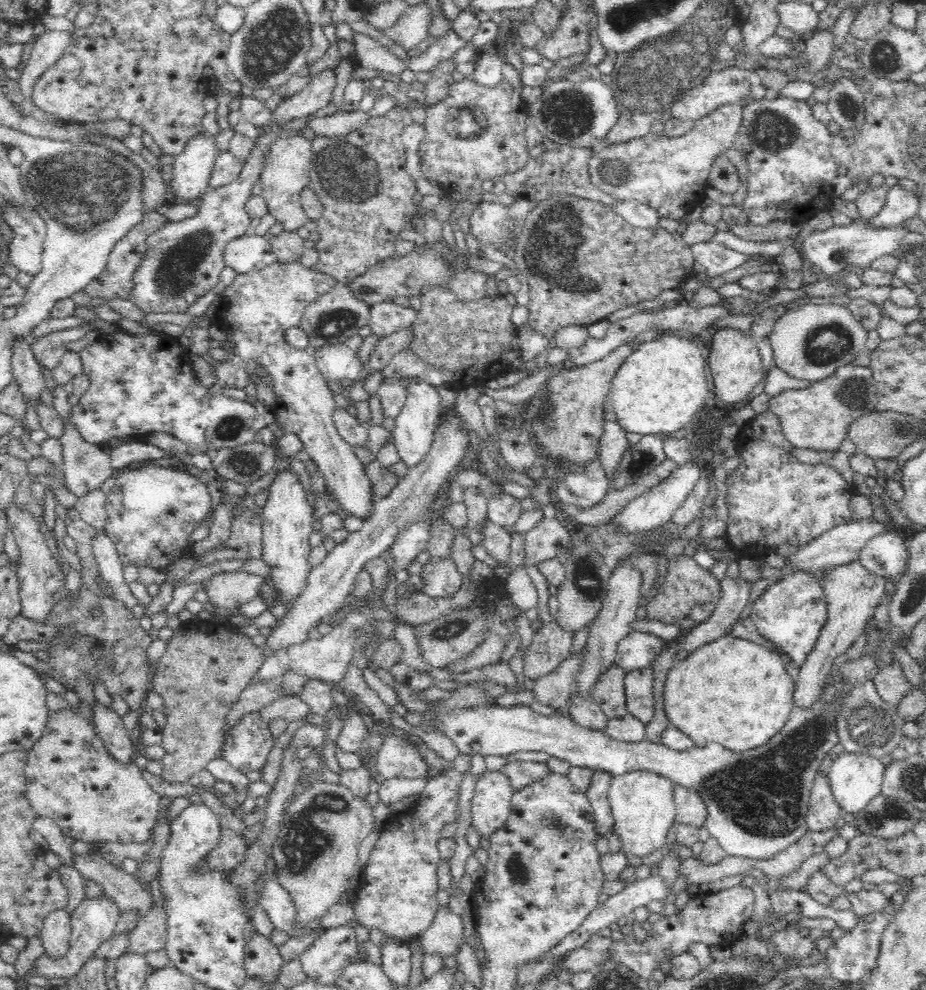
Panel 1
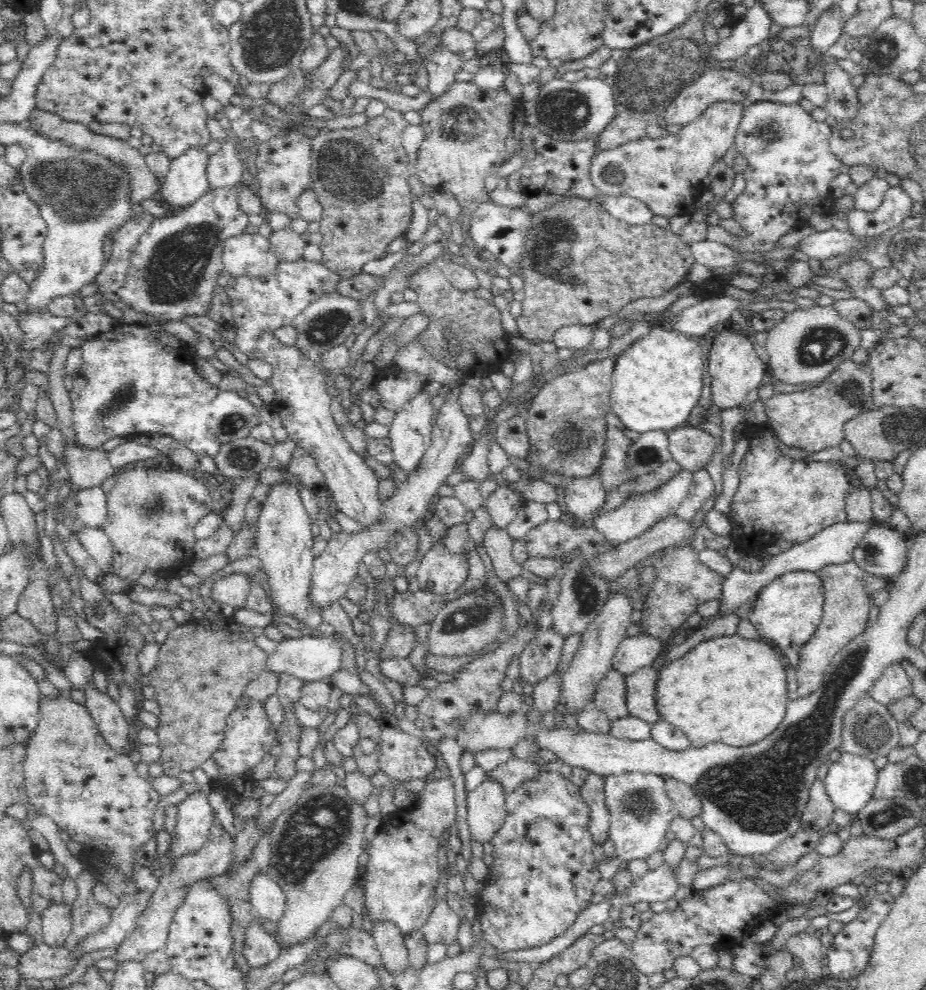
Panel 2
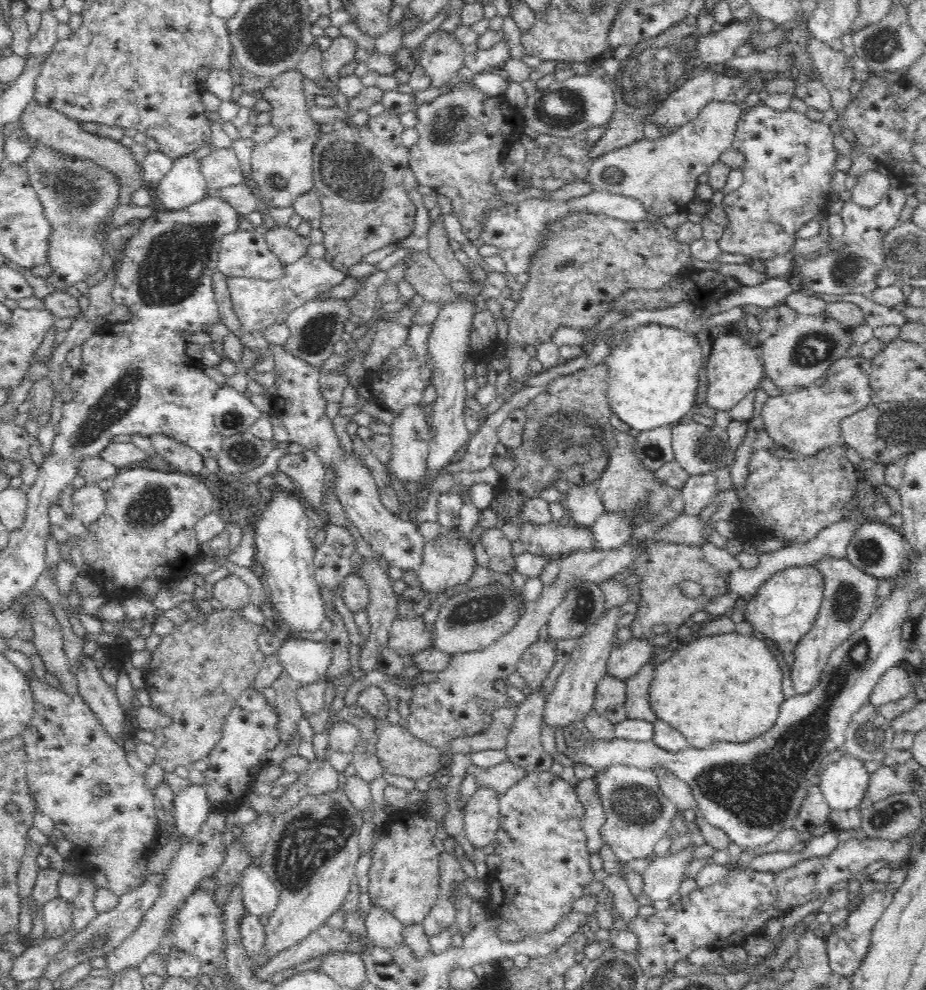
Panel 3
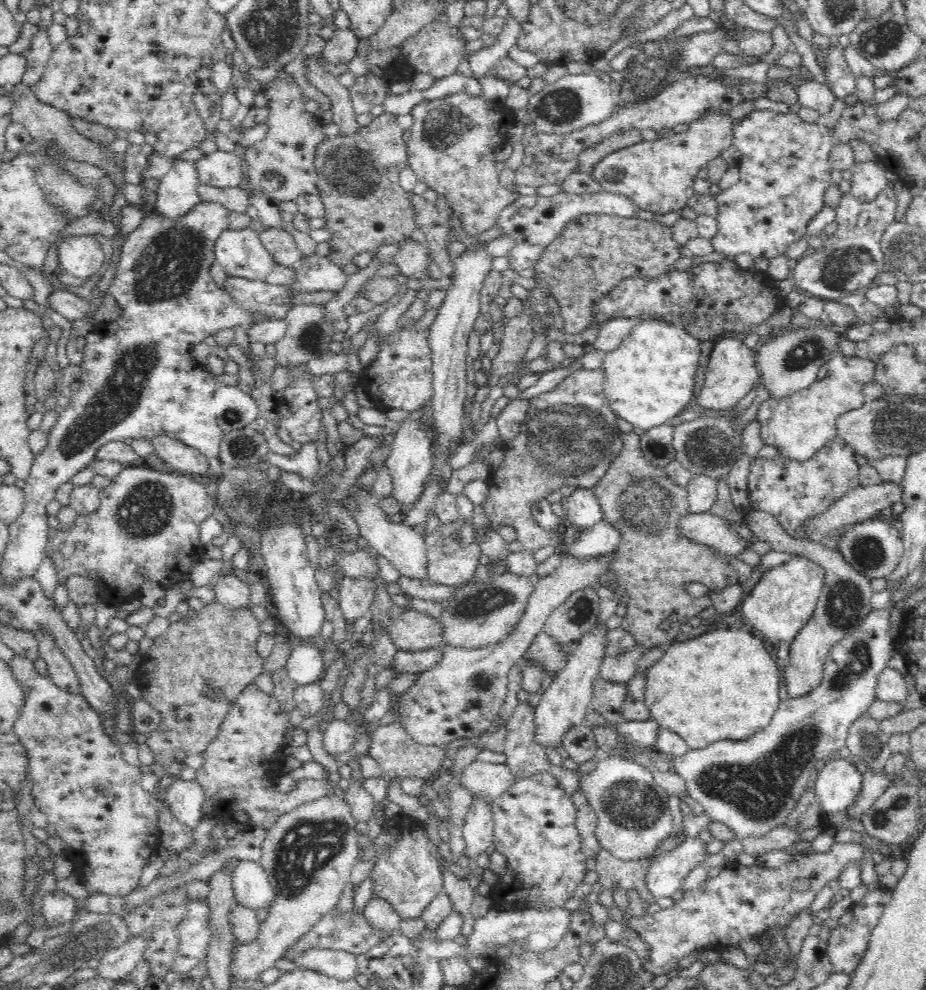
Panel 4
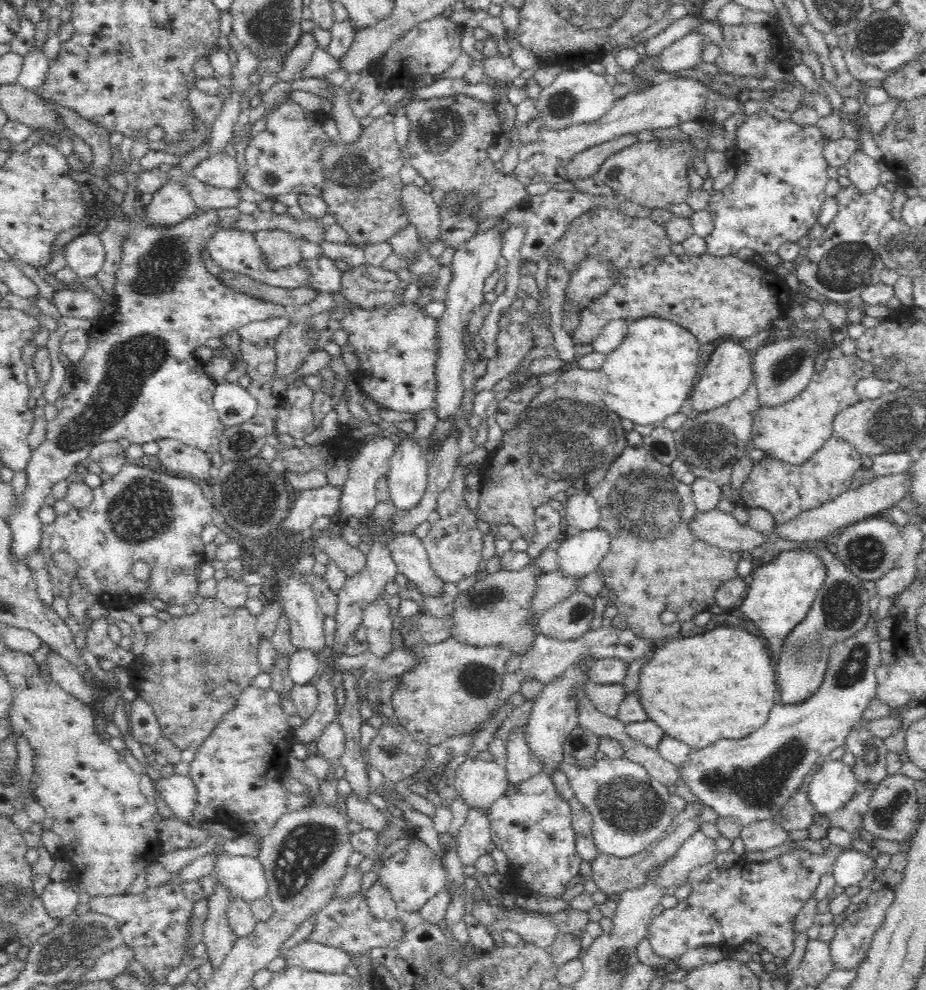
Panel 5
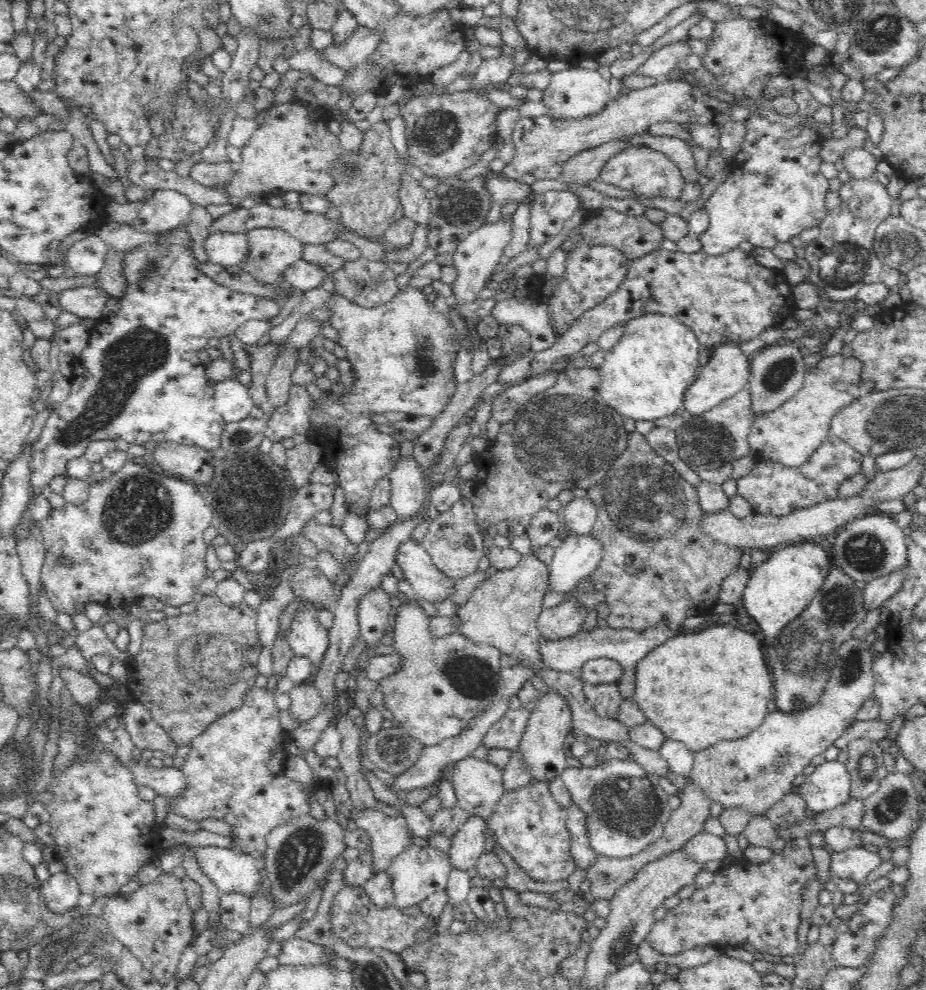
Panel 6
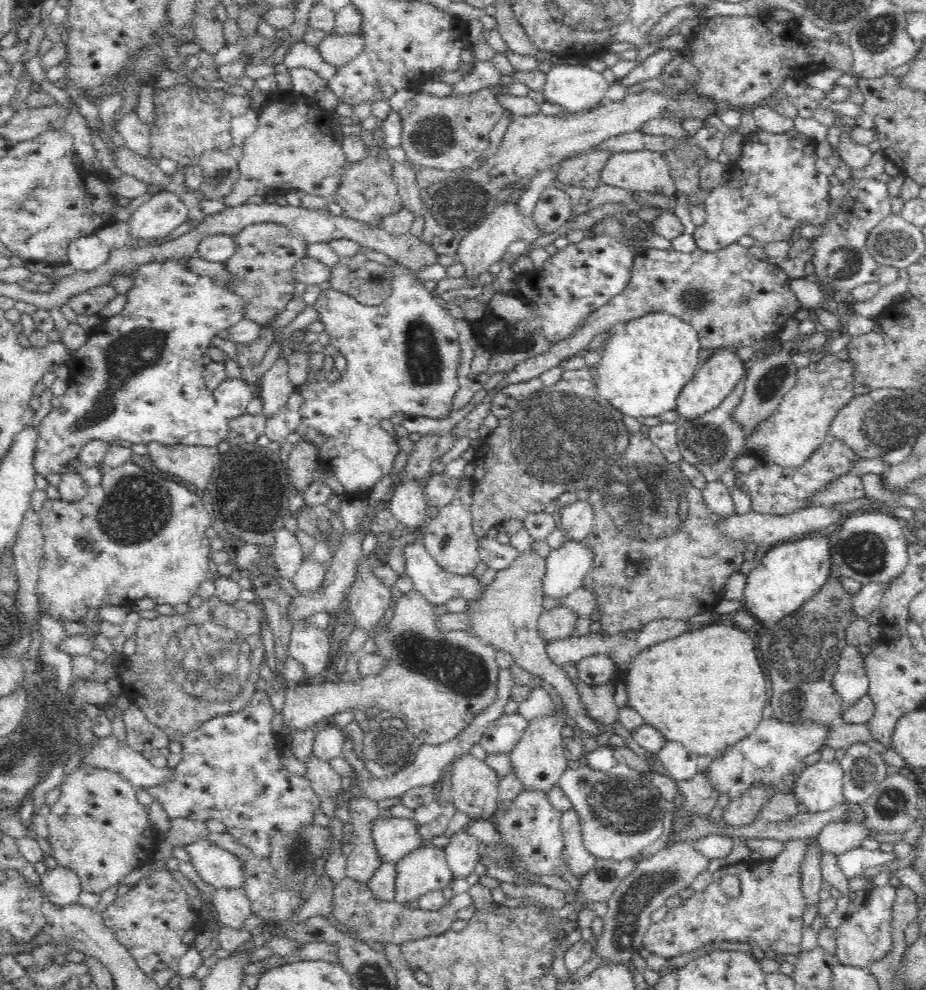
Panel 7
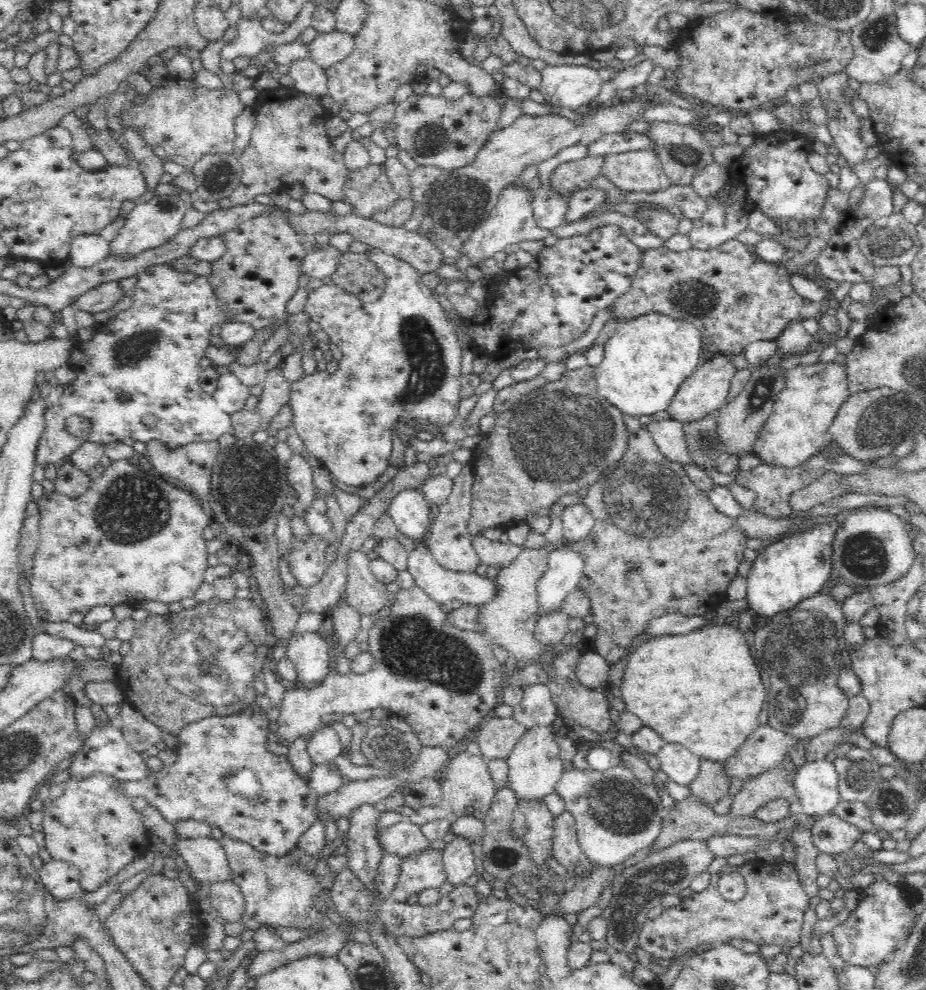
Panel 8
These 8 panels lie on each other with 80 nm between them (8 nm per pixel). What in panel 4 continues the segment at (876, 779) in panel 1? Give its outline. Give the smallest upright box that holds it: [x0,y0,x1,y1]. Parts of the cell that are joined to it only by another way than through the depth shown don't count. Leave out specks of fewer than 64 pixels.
[813,759,863,812]

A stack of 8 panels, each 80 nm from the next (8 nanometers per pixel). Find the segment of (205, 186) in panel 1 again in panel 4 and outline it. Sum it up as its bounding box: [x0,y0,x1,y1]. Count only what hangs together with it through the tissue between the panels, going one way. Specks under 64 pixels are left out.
[151,161,200,221]

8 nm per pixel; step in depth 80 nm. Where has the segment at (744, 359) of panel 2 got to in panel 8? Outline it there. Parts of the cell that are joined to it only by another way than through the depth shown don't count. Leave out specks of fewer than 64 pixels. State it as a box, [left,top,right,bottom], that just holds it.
[664,355,736,423]

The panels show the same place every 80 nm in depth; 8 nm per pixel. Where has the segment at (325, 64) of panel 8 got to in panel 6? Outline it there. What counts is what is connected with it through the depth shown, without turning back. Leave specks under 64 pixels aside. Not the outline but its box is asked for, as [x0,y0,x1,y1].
[322,26,379,72]

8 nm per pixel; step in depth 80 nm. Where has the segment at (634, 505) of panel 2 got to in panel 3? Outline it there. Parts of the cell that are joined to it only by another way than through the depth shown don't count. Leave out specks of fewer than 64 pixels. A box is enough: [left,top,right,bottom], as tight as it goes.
[591,514,631,552]

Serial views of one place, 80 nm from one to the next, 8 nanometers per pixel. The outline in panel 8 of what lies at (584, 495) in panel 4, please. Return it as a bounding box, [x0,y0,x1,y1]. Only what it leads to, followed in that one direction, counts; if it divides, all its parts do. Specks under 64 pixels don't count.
[560,504,595,543]

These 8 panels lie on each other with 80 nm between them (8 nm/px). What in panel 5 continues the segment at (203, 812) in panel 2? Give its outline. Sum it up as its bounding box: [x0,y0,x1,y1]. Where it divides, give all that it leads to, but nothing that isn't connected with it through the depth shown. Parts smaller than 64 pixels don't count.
[151,773,195,820]

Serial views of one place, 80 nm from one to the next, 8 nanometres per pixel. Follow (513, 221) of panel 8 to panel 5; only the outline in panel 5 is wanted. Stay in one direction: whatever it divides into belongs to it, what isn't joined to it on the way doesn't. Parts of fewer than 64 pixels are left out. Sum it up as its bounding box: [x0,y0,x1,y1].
[435,228,505,418]

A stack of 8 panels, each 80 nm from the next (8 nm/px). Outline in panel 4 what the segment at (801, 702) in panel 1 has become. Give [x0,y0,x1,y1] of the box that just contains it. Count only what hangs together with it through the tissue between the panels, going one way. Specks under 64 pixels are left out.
[746,509,873,699]

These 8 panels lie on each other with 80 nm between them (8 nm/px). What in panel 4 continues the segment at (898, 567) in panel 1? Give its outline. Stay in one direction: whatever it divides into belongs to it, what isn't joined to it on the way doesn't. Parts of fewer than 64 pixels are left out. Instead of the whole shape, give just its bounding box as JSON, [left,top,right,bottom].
[837,517,905,579]

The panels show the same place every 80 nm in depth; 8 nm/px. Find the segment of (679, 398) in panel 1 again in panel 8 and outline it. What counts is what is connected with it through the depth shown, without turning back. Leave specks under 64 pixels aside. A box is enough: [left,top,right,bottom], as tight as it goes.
[595,312,703,417]

